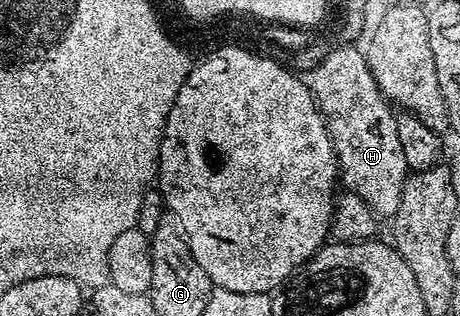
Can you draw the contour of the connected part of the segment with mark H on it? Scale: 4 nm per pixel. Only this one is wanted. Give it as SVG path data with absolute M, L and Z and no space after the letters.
M354 44L339 45L330 54L320 59L317 66L308 73L308 85L318 111L326 122L334 151L338 157L341 185L346 185L343 187L349 193L360 196L364 204L374 209L375 215L393 216L396 208L400 208L400 196L408 177L408 167L404 160L404 152L400 152L400 132L395 111L391 103L387 102L380 92L366 63L365 53Z

